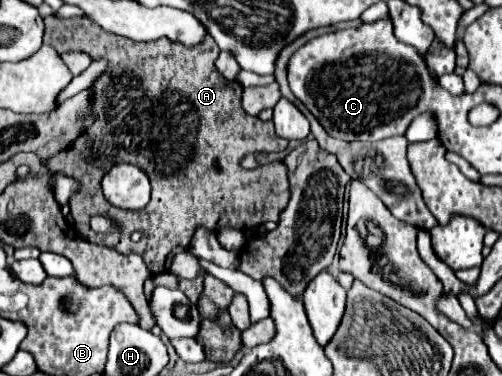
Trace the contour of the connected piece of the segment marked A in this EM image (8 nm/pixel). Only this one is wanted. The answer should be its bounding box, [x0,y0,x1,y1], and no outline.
[43,16,291,274]

